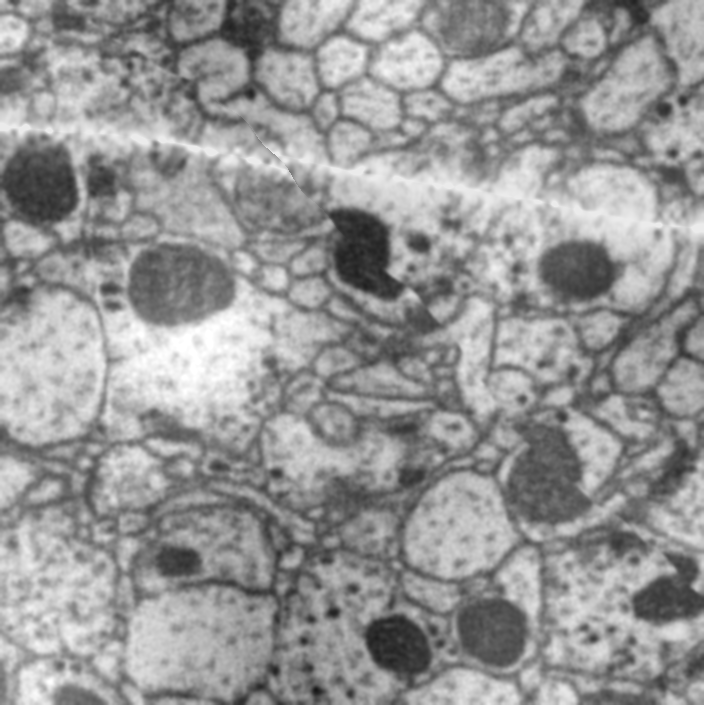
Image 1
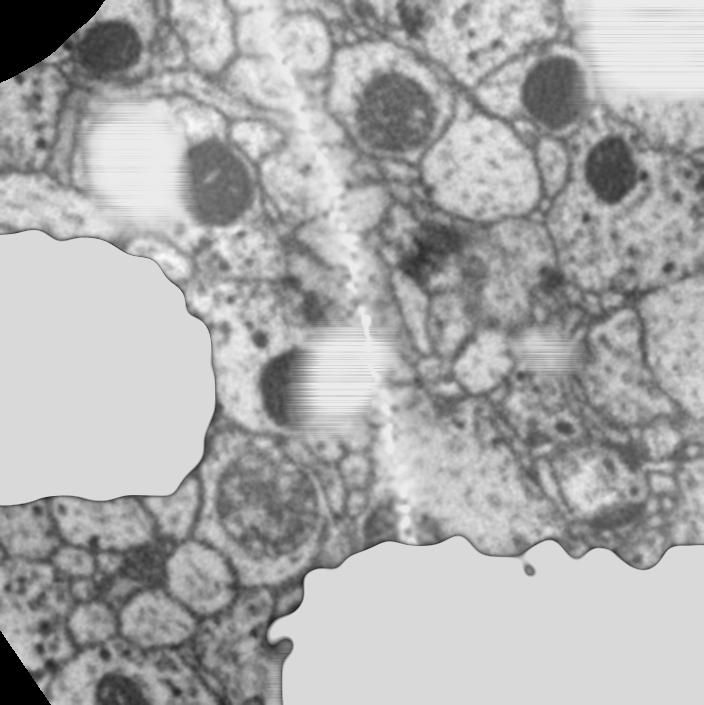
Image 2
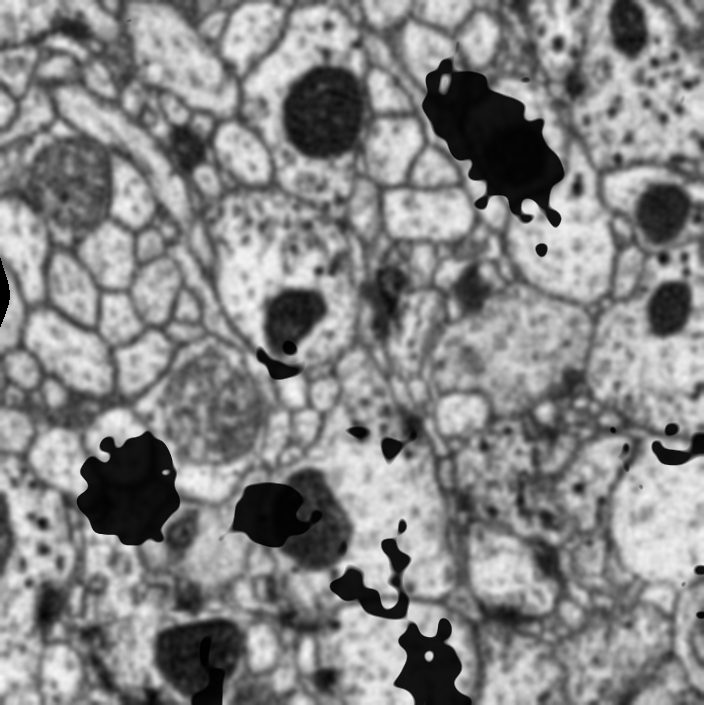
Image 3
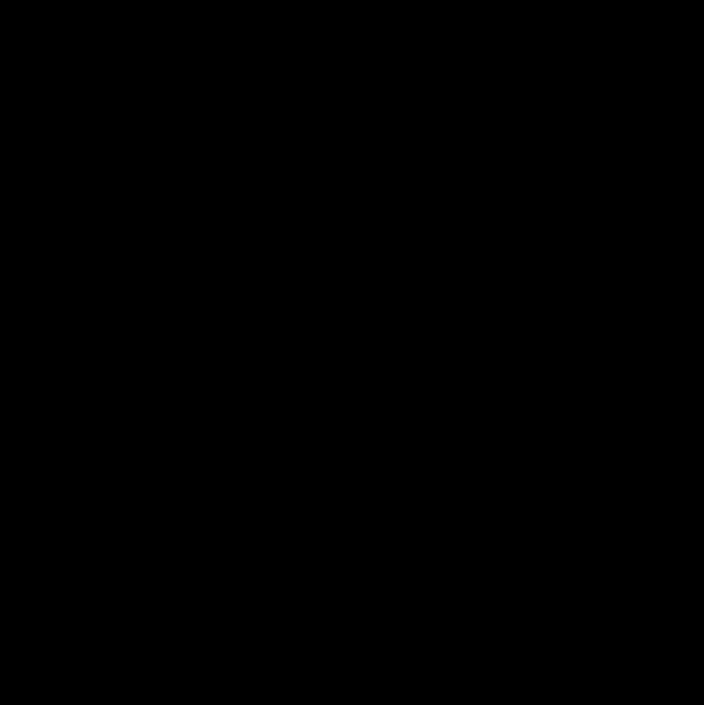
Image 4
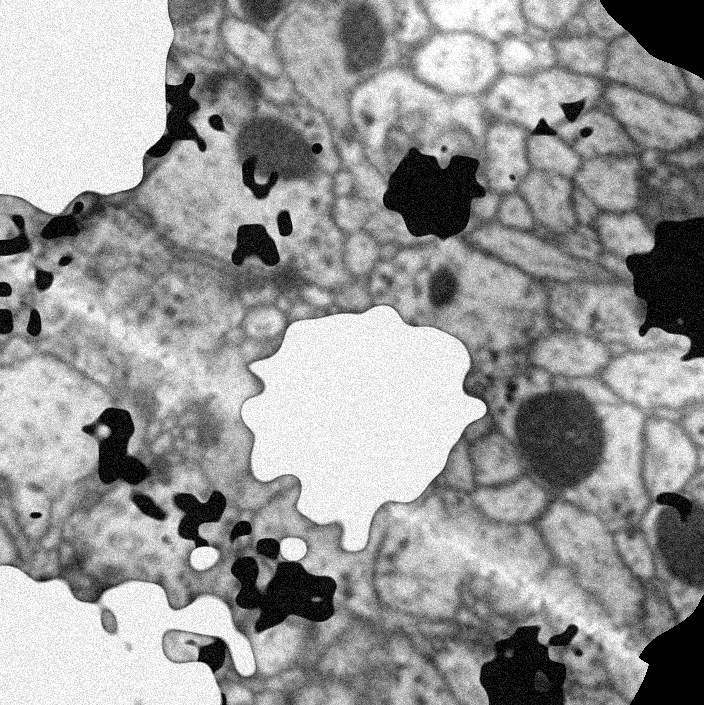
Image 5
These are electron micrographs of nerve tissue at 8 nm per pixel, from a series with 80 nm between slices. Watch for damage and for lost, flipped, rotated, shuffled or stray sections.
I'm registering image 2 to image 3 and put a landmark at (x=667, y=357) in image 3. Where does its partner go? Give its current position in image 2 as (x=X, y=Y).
(x=630, y=214)

